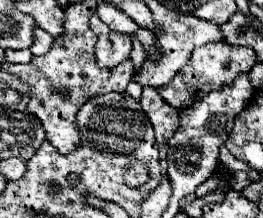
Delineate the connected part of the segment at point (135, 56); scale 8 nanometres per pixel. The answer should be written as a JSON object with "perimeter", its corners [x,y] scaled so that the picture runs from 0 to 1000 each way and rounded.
{"perimeter":[[[494,165],[502,174],[502,234],[494,243],[494,275],[502,275],[502,294],[510,294],[510,330],[525,339],[532,330],[532,312],[540,312],[540,294],[548,294],[548,220],[510,165]]]}

